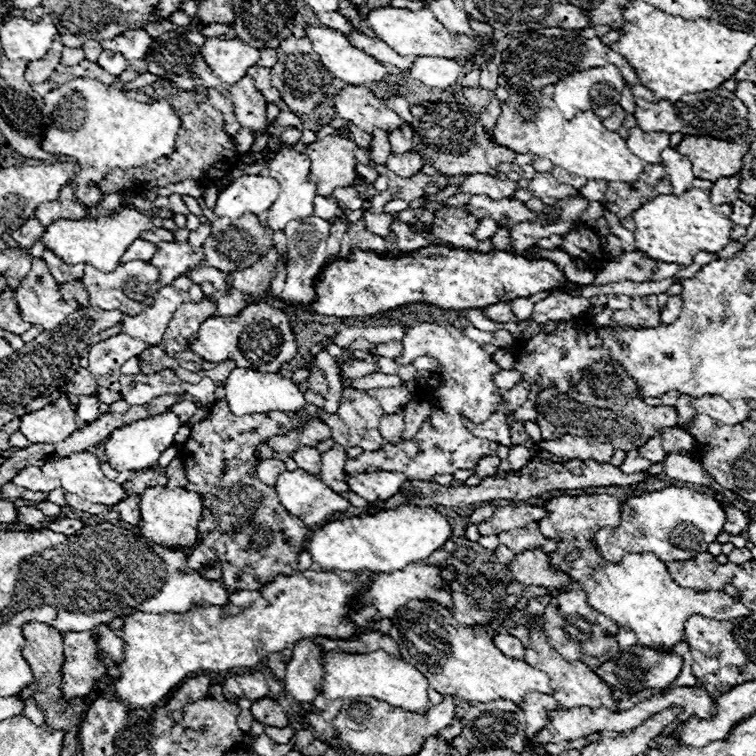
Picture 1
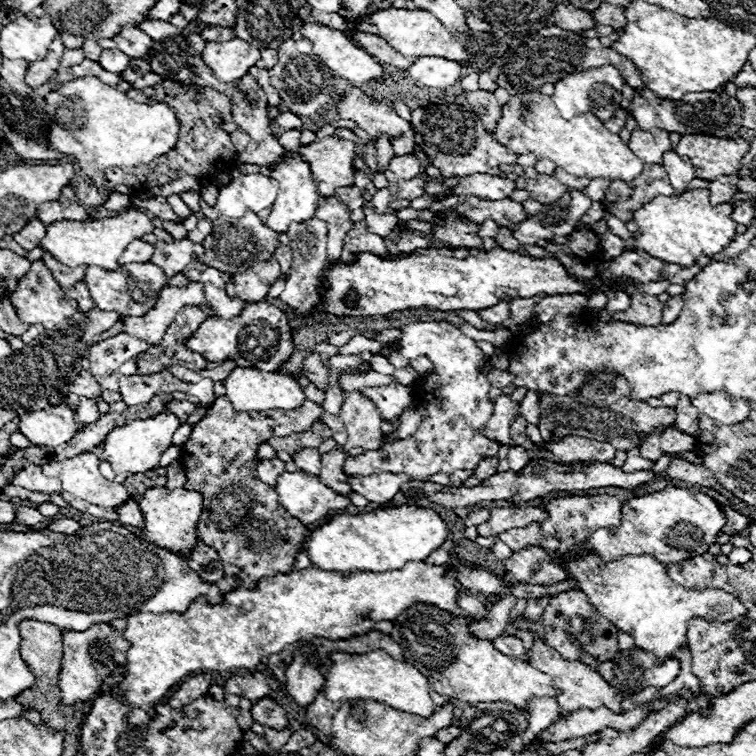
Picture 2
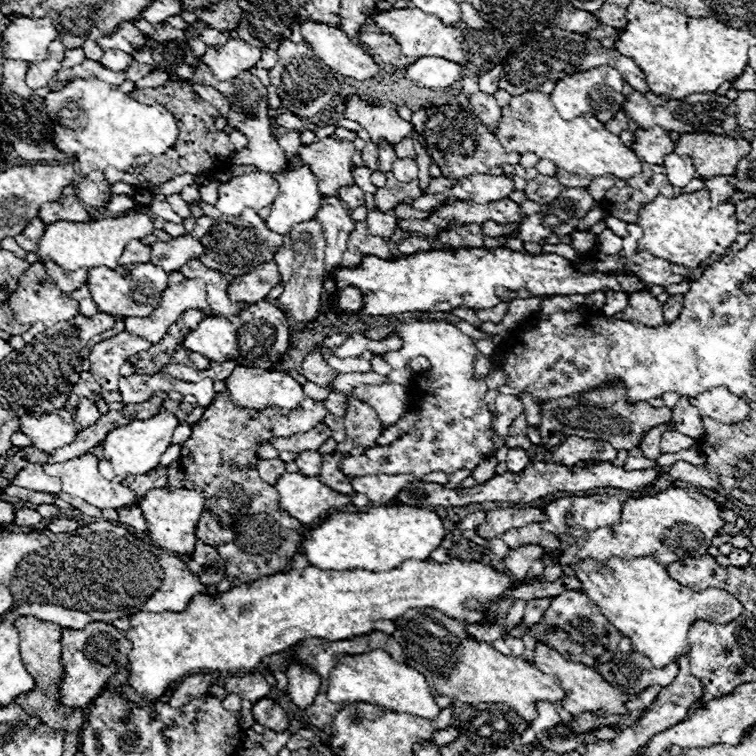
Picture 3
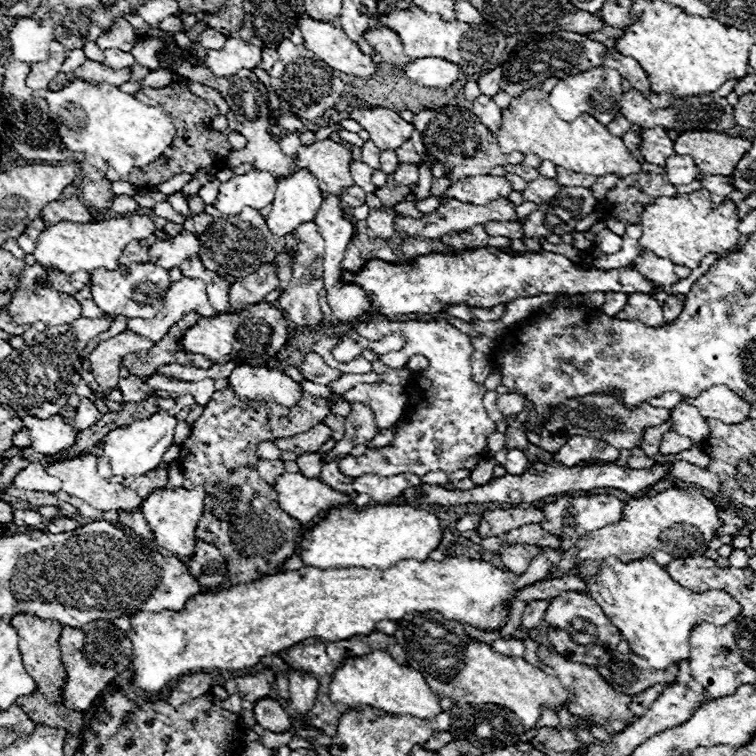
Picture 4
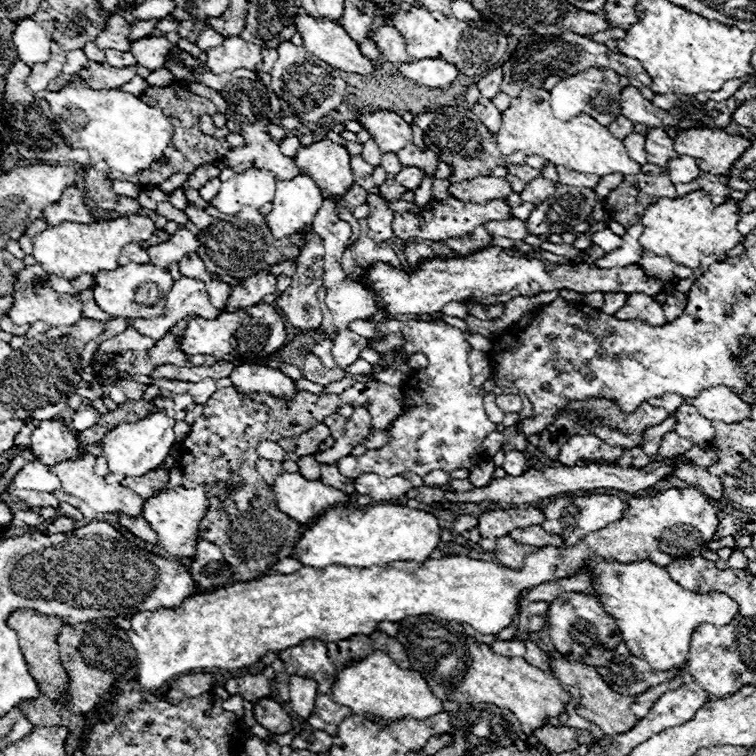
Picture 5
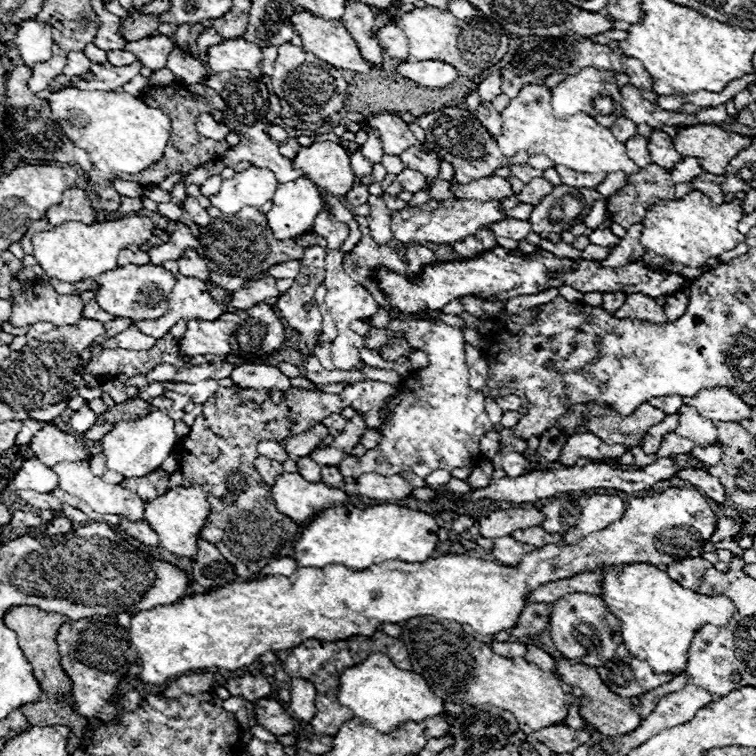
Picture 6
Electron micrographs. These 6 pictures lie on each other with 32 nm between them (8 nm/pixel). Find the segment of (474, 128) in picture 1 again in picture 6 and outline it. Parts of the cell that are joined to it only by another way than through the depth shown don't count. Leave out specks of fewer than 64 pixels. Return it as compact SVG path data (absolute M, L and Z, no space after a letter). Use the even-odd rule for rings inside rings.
M442 108L438 112L426 114L416 118L416 122L426 130L426 144L446 162L450 162L456 170L454 182L458 184L468 184L478 178L492 176L498 168L510 166L510 164L526 164L528 154L520 152L514 158L508 158L500 152L496 140L488 134L488 130L468 112L460 108Z

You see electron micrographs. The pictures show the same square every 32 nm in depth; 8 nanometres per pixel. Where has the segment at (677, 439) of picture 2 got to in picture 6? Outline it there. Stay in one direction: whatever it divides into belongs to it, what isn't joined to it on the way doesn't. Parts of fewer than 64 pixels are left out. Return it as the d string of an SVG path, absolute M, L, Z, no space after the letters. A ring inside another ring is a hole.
M672 432L672 434L666 434L666 436L664 436L664 442L660 444L660 450L656 452L656 456L658 456L658 458L660 458L660 456L664 458L664 456L686 454L686 452L690 452L694 446L696 446L696 444L694 444L692 440L682 438L682 436L678 436L676 432Z

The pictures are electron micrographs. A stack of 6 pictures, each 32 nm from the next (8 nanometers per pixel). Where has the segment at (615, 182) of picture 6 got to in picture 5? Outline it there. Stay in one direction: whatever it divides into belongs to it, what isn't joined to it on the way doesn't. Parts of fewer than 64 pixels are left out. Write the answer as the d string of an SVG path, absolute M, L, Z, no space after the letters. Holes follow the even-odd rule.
M610 174L610 176L604 176L598 186L594 186L594 192L600 196L600 198L606 198L606 194L610 194L612 190L616 190L620 184L622 184L624 176L622 174Z

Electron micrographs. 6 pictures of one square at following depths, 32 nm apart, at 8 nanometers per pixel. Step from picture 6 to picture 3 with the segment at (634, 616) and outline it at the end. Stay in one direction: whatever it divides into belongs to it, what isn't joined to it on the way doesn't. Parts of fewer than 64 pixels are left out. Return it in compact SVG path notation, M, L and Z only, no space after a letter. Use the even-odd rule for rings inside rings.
M652 556L623 559L611 558L611 565L596 565L594 561L586 561L583 567L573 564L571 566L574 576L582 582L582 588L586 592L586 596L596 602L596 606L600 608L600 612L606 614L606 618L624 634L632 640L632 650L640 652L644 656L650 658L652 666L656 668L664 668L670 662L676 662L678 656L688 654L690 644L688 644L688 632L692 622L696 620L706 620L706 622L716 622L716 624L724 624L724 622L732 622L736 616L740 616L744 612L742 604L728 592L718 590L718 588L710 588L704 592L692 592L686 586L680 586L678 582L674 582L666 568L660 566Z

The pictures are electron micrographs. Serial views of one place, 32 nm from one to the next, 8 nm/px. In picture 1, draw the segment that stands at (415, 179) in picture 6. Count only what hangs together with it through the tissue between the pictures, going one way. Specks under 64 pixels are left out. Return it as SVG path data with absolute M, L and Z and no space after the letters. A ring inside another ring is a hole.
M416 150L406 152L406 154L390 154L390 158L386 162L386 166L394 174L398 174L402 178L410 178L410 176L418 174L420 168L422 168L422 164L424 162L422 162L422 158L420 158L420 154Z

